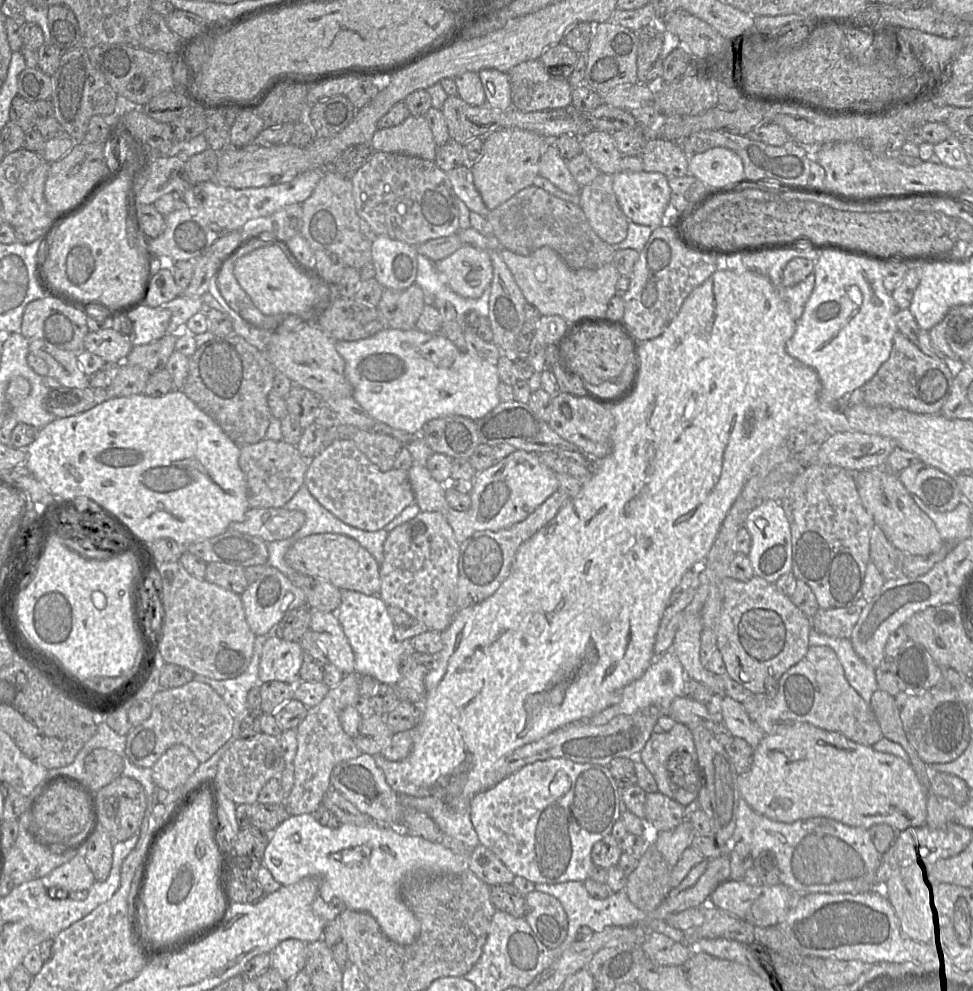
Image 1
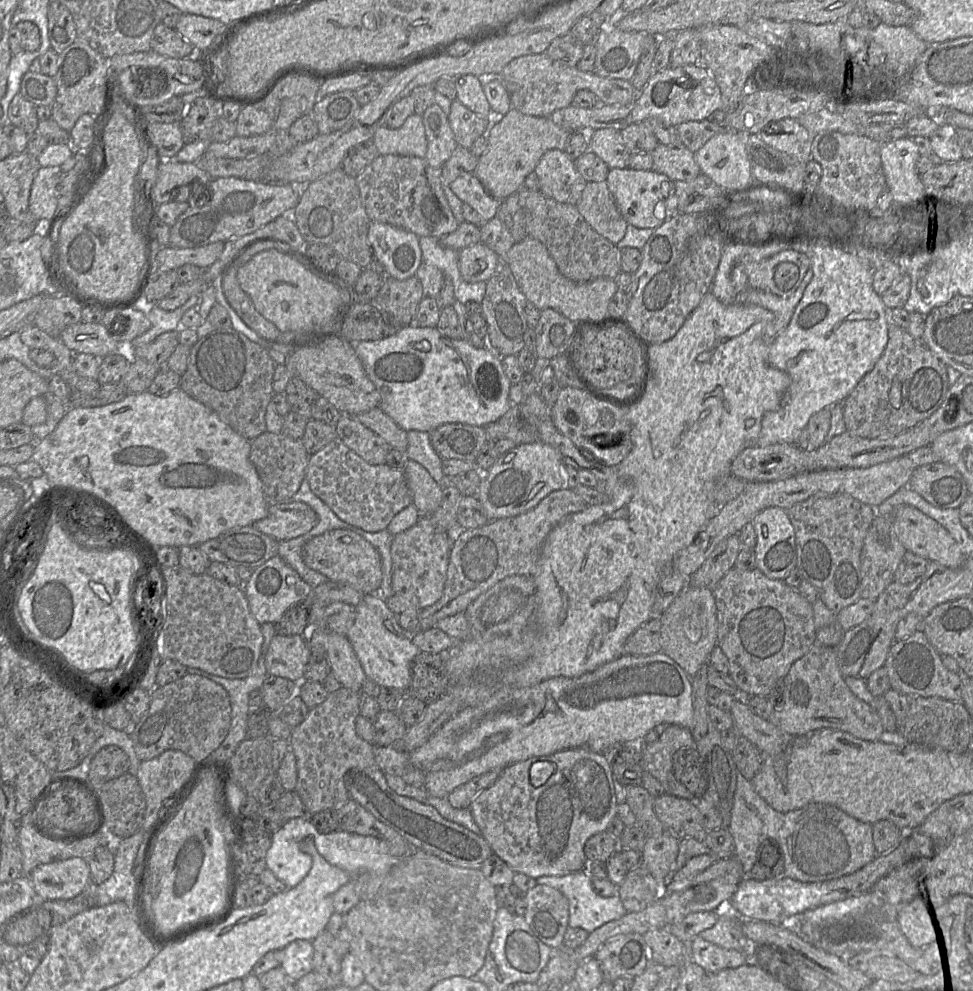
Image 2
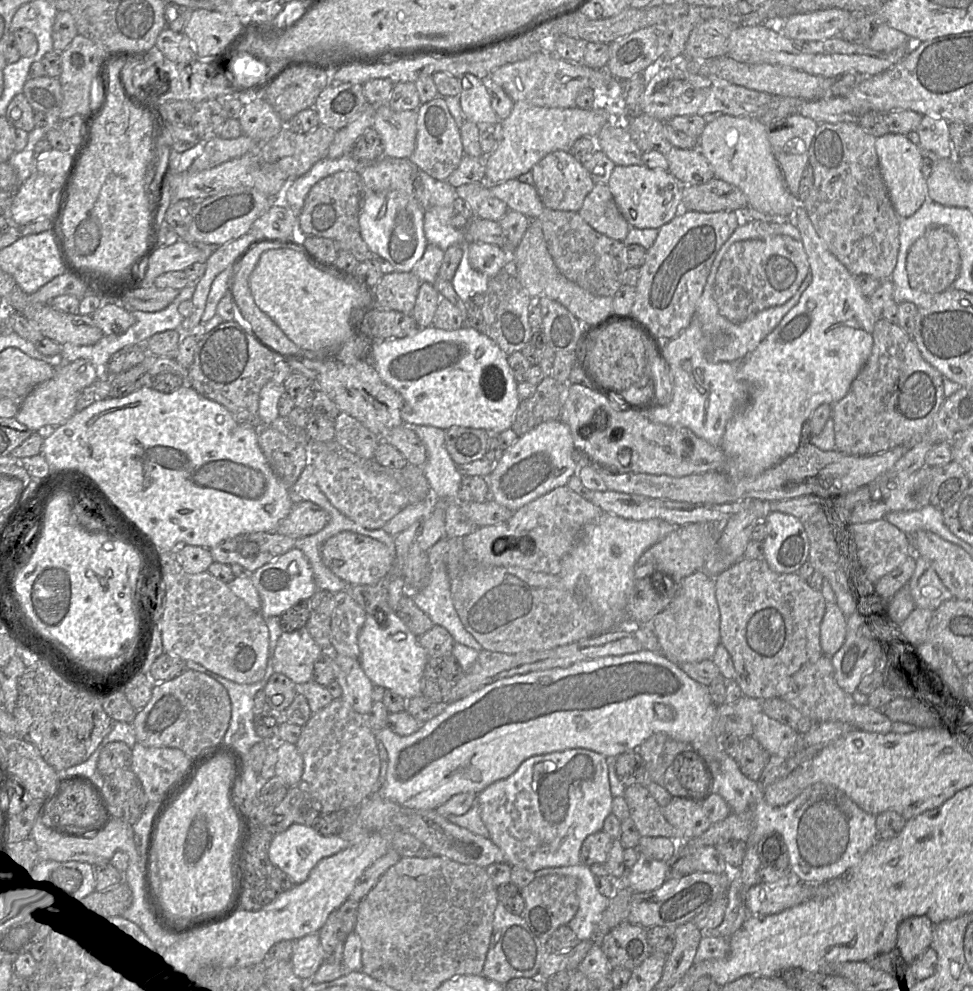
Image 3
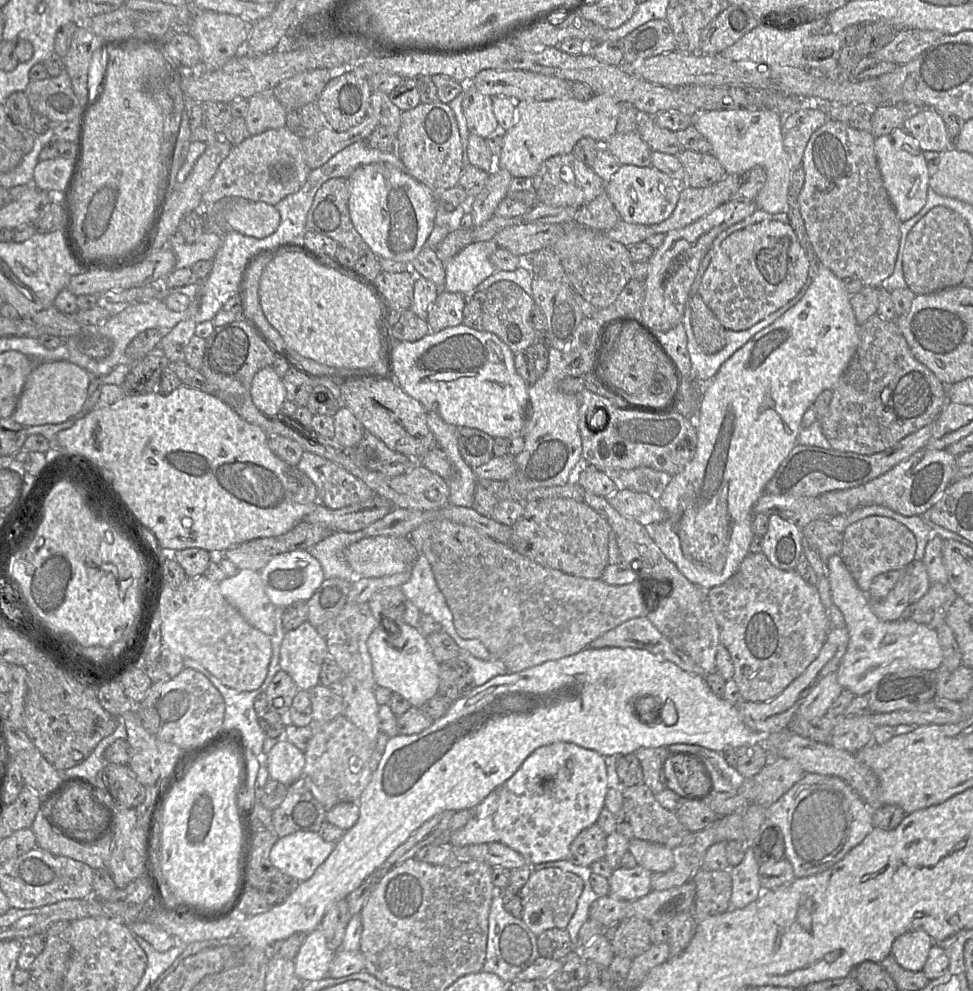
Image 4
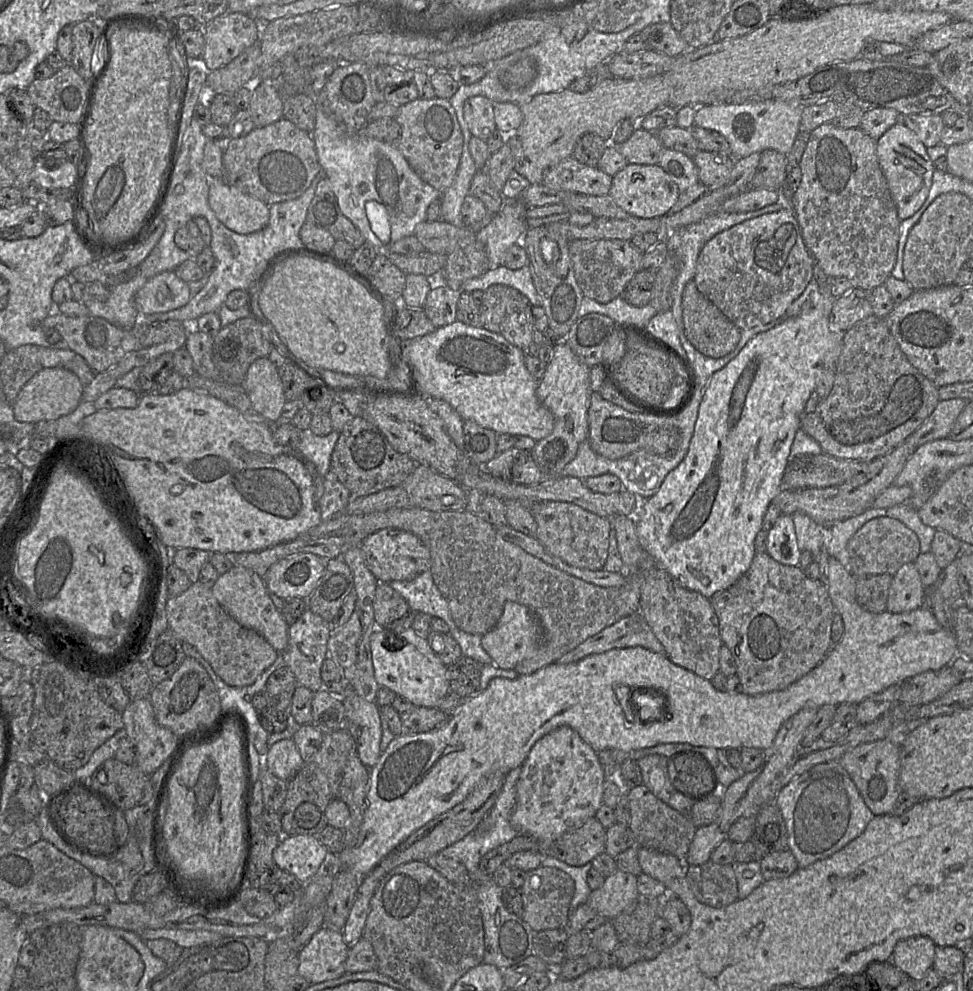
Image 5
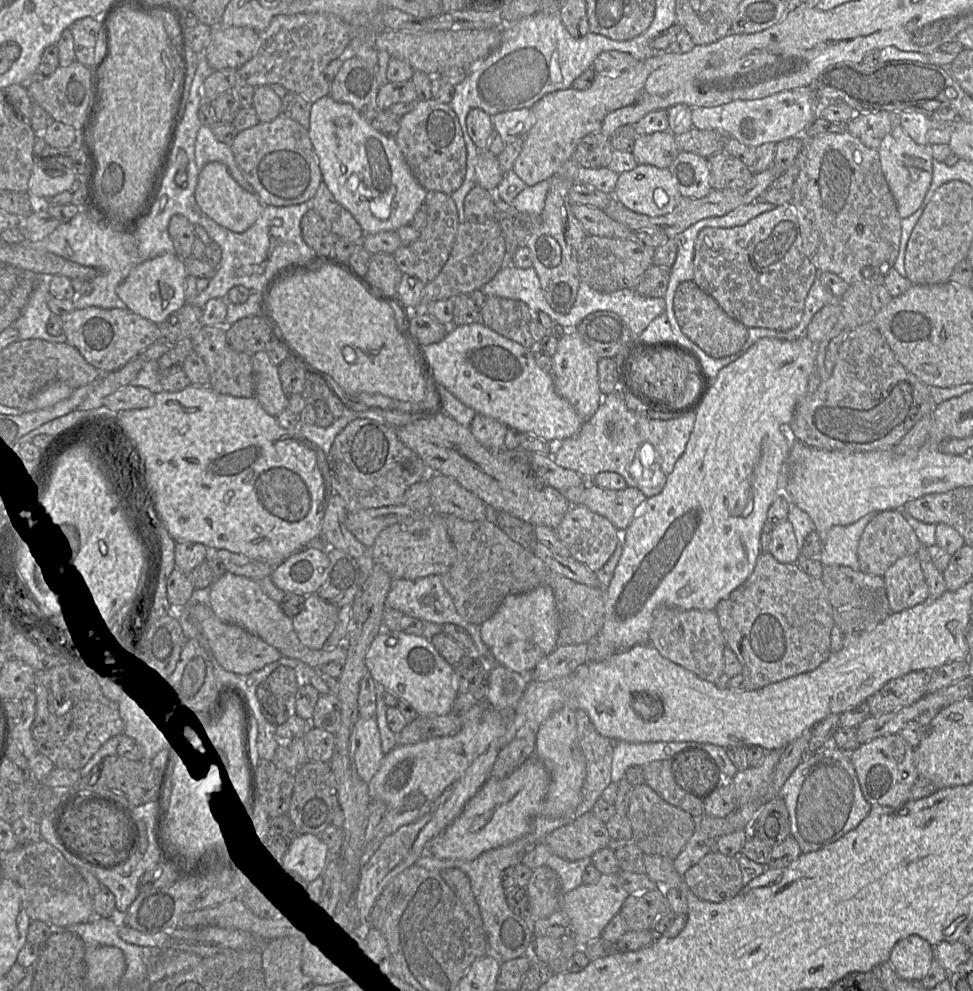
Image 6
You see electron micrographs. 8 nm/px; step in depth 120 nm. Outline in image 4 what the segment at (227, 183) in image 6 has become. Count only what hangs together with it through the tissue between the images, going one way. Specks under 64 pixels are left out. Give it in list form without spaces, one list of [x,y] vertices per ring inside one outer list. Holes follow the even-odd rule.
[[[231,198],[225,205],[228,227],[238,233],[263,239],[276,231],[280,214],[275,206],[245,198]]]

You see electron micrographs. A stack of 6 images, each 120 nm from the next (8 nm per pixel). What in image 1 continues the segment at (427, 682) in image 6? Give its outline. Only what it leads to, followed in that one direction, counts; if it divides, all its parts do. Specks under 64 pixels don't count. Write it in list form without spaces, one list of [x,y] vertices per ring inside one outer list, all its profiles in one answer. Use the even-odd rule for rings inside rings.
[[[341,589],[341,604],[336,615],[354,652],[355,672],[371,676],[379,683],[395,685],[401,677],[400,660],[409,649],[407,643],[395,638],[395,624],[388,613],[388,605],[379,595],[366,595],[354,590]]]

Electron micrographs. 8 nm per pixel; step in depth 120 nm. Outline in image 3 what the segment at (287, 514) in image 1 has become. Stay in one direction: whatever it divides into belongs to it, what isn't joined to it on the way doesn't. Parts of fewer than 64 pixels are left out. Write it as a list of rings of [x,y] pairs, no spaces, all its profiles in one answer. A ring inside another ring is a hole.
[[[300,501],[294,503],[289,514],[278,523],[275,531],[298,539],[319,532],[329,520],[329,514],[319,505],[310,501]]]

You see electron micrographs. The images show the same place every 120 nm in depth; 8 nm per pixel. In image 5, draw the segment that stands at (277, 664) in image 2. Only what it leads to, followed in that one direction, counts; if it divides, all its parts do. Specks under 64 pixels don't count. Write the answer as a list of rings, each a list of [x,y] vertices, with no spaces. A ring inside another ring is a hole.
[[[307,608],[297,621],[288,627],[288,643],[283,652],[280,652],[283,663],[293,673],[297,684],[313,693],[323,689],[321,667],[328,657],[327,643],[330,634],[331,624]]]

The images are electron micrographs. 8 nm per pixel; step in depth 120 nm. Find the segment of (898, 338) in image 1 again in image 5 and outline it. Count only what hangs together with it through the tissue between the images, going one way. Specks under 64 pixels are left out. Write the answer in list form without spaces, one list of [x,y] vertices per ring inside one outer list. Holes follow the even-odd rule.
[[[870,315],[844,333],[833,388],[813,412],[800,415],[800,428],[819,443],[825,454],[870,462],[891,452],[924,424],[940,402],[938,392],[939,388],[908,361],[885,319]]]

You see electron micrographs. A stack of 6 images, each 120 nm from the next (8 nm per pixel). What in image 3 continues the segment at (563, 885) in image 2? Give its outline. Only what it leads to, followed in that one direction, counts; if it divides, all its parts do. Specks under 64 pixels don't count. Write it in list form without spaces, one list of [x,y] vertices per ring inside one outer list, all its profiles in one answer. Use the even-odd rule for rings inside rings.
[[[574,865],[565,867],[543,868],[534,872],[536,877],[547,875],[573,876],[578,879],[579,908],[567,924],[576,934],[579,941],[590,940],[594,935],[596,925],[609,905],[610,898],[603,896],[595,885],[595,876],[588,866]]]

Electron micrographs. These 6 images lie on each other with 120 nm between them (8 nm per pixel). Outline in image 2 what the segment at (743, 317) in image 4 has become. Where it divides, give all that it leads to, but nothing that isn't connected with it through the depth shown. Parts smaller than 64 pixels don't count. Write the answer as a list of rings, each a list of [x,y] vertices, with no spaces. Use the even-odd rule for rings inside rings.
[[[786,249],[767,259],[745,265],[748,288],[789,297],[802,282],[811,262],[806,253]]]

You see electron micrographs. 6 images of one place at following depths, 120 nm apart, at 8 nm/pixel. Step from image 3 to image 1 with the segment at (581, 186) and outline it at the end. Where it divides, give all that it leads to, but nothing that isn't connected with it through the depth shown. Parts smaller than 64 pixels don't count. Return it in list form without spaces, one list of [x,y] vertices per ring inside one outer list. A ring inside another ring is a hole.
[[[547,141],[545,144],[539,162],[539,175],[569,195],[578,195],[582,188],[571,175],[567,161],[560,156],[553,142]]]

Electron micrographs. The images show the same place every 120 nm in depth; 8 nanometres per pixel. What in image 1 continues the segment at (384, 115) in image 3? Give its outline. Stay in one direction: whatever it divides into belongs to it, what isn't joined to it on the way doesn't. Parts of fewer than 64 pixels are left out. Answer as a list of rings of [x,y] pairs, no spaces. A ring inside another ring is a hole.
[[[409,115],[402,123],[377,129],[370,141],[373,151],[407,154],[435,160],[436,143],[424,116]]]

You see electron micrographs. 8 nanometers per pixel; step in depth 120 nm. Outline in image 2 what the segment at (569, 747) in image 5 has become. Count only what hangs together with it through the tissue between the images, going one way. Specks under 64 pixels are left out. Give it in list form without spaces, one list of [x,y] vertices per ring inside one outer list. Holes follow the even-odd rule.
[[[572,748],[548,756],[531,757],[505,767],[496,781],[473,799],[469,808],[493,853],[515,873],[534,879],[561,876],[587,869],[586,841],[606,831],[616,817],[618,803],[613,781],[610,760],[606,755],[588,748]]]

